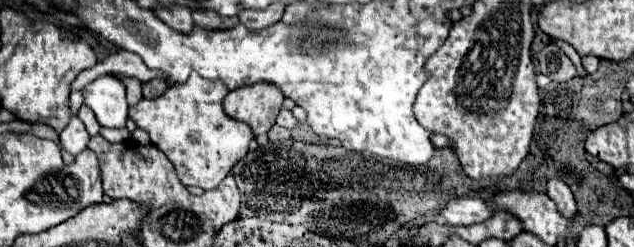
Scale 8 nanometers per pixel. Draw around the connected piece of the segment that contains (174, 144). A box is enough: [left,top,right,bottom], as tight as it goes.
[129,74,255,190]

